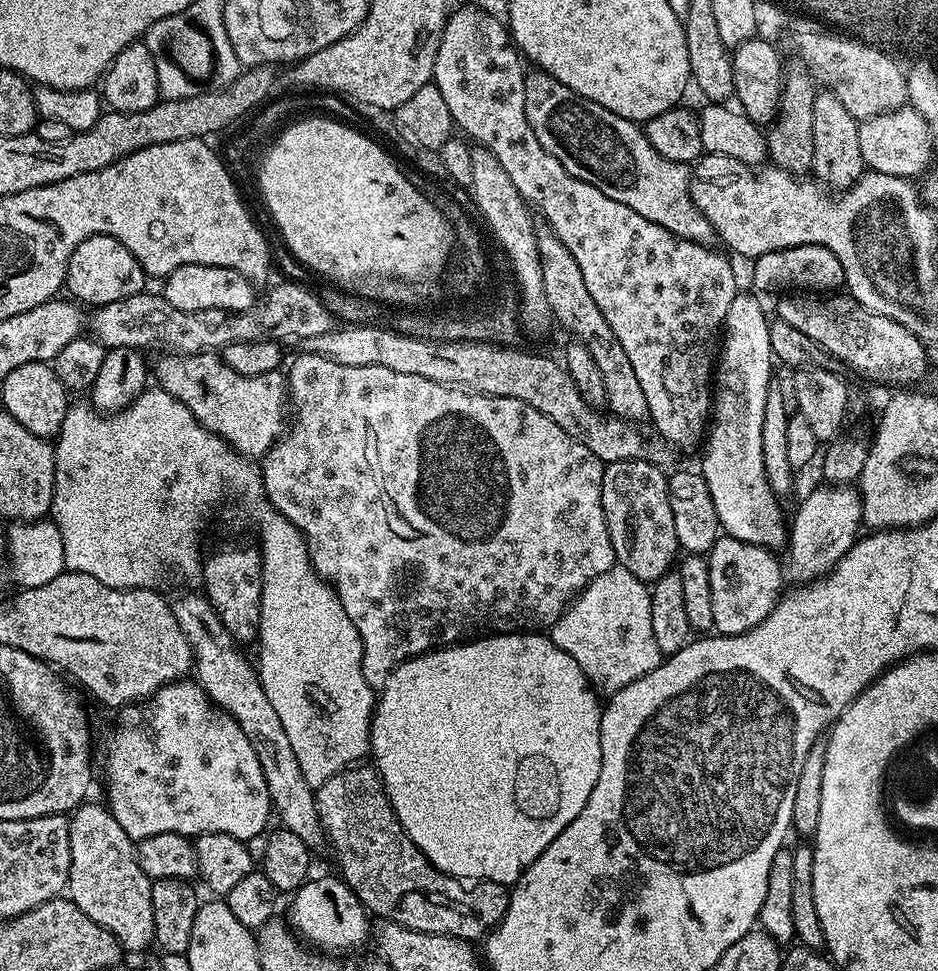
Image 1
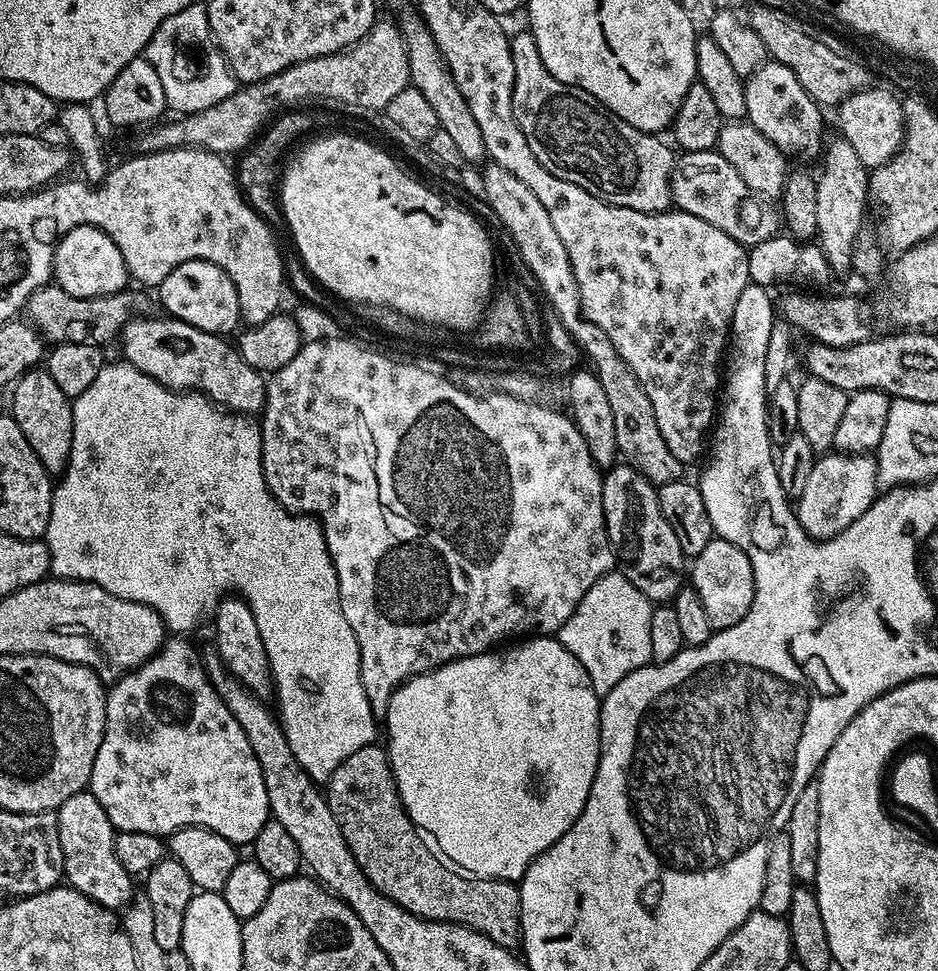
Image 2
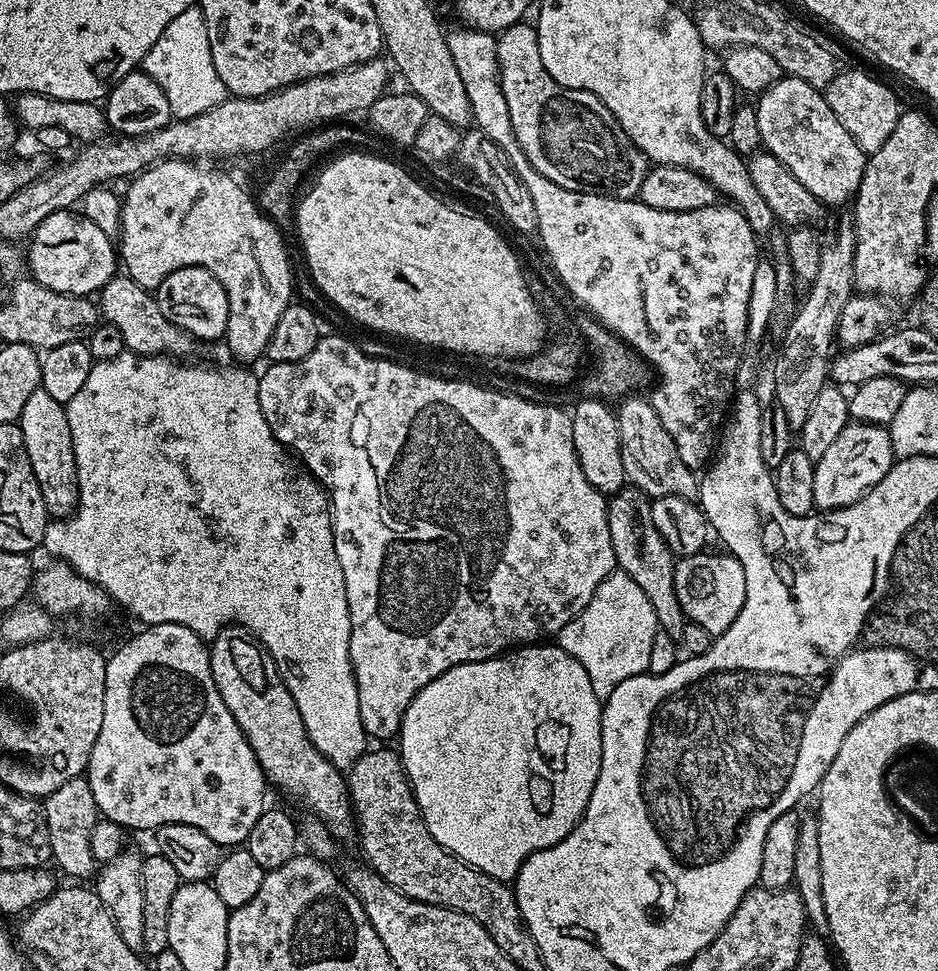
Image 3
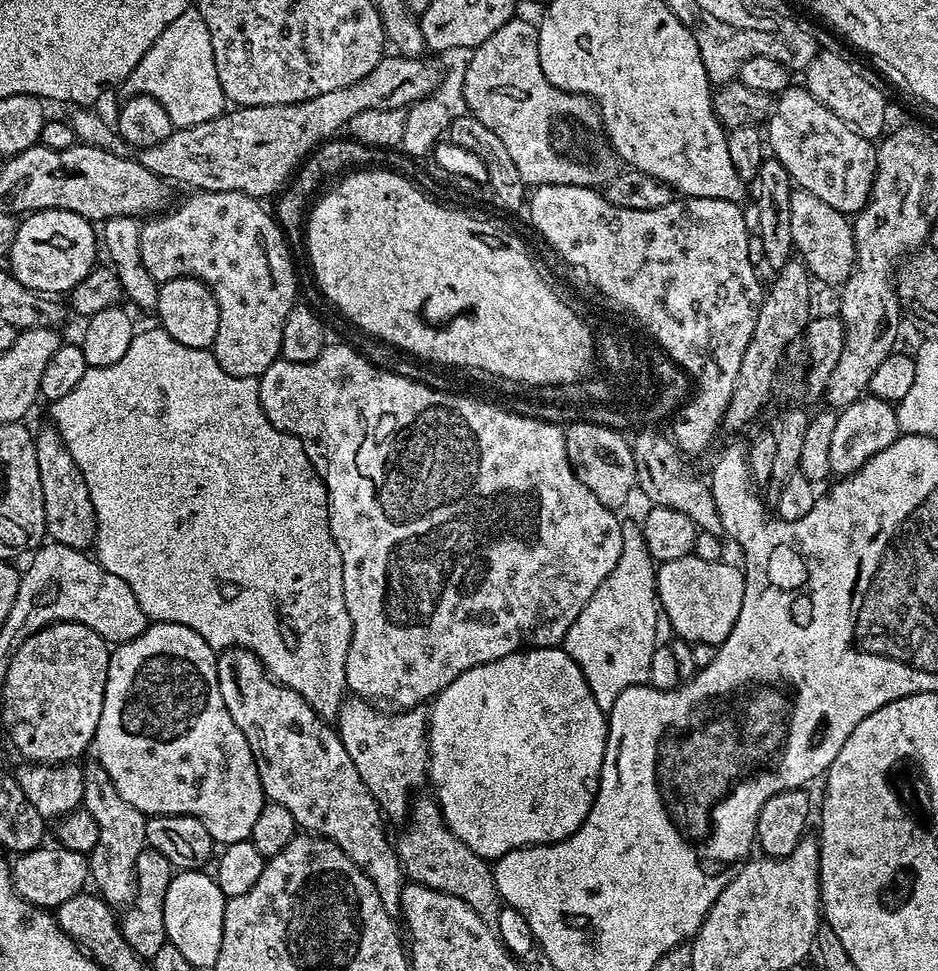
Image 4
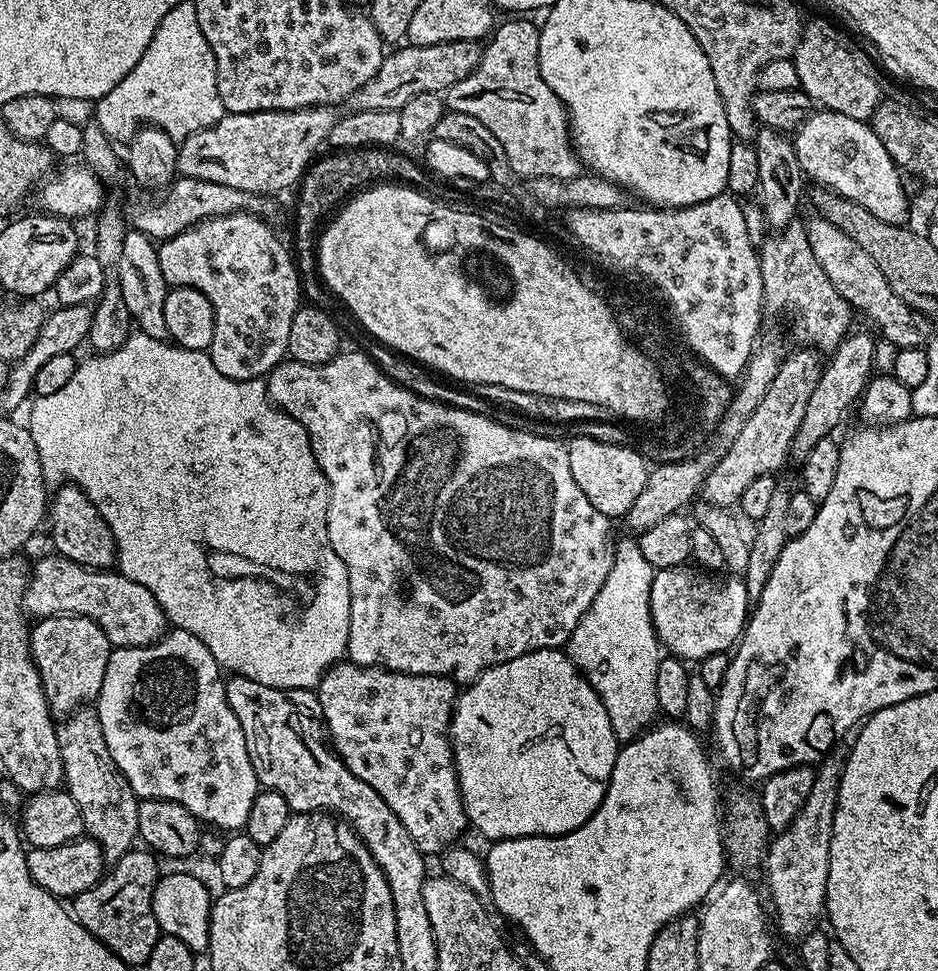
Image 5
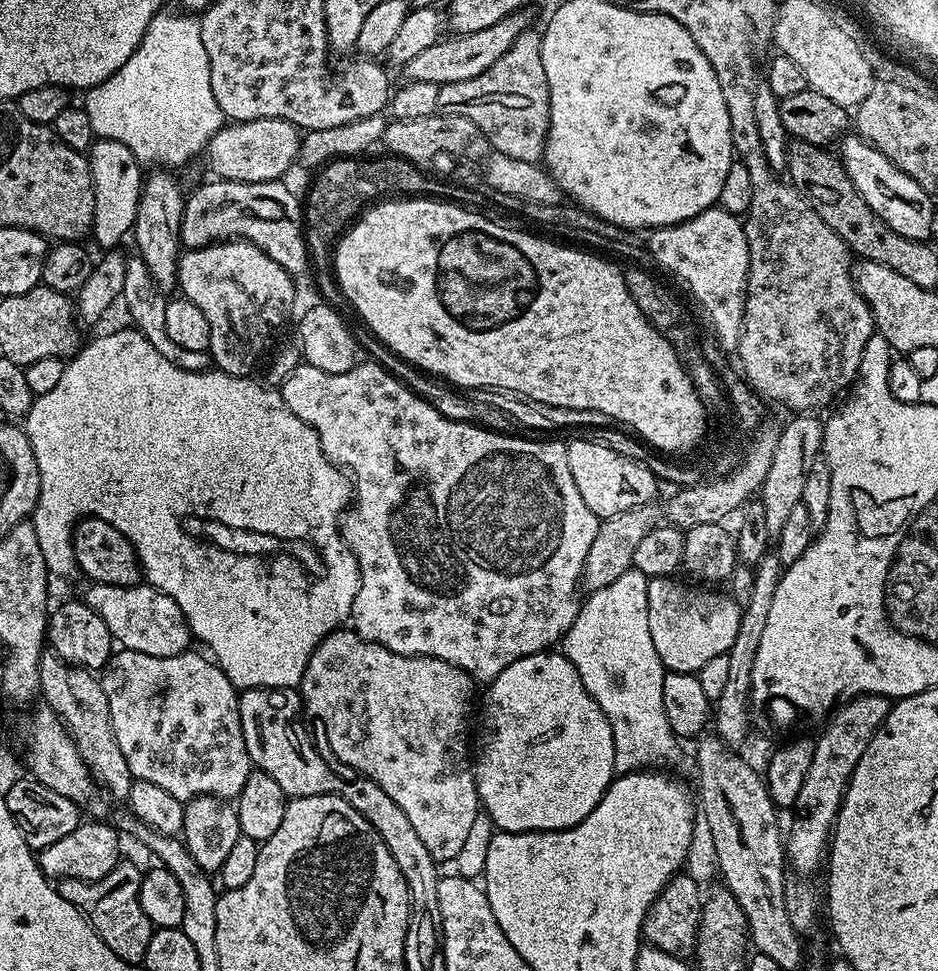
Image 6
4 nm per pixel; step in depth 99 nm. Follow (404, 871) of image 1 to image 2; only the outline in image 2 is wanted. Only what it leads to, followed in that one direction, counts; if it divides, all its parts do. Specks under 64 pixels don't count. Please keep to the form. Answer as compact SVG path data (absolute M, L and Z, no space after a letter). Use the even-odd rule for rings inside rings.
M373 742L362 746L362 750L354 750L354 754L350 754L350 758L346 758L346 762L342 762L342 766L338 766L338 770L334 770L334 774L326 781L326 795L334 822L338 822L338 830L342 830L342 838L346 838L346 846L350 846L350 854L354 854L362 874L381 894L410 910L410 914L421 916L423 920L464 924L467 928L486 934L486 938L490 938L490 942L498 942L498 946L509 950L519 949L522 944L522 898L519 887L510 880L486 880L465 874L449 866L433 851L429 841L406 814L390 767L387 747L380 745L379 748L378 745Z

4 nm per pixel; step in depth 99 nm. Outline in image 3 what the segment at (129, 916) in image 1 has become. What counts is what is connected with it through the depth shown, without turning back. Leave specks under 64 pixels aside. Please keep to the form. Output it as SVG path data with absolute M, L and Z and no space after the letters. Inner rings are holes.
M75 776L49 796L43 797L44 813L46 814L46 830L50 830L50 850L52 860L68 876L91 877L97 871L98 861L90 850L90 834L98 819L94 790L90 790L84 776Z

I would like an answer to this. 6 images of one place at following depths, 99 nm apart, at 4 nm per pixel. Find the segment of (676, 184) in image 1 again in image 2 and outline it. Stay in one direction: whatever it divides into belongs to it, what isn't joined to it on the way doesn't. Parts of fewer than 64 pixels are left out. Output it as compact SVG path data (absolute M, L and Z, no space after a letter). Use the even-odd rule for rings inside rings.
M524 30L511 37L510 54L514 58L514 90L512 91L512 109L516 125L526 134L534 158L558 178L582 186L591 196L597 196L608 204L617 204L639 212L667 212L673 207L670 194L670 178L674 163L674 152L671 147L660 141L659 135L651 132L640 132L634 126L622 122L594 94L569 84L558 82L542 62L538 54L538 42L531 31Z

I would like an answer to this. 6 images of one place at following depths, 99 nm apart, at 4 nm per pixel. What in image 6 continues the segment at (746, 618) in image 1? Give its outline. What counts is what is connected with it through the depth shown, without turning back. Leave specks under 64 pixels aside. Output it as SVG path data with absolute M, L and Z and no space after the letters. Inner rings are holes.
M654 576L651 577L651 579L649 579L648 581L648 617L650 618L650 639L654 641L654 650L658 650L658 658L661 660L662 663L664 663L665 669L667 669L667 671L670 672L691 672L693 674L699 672L702 666L706 666L706 662L710 662L710 658L718 658L719 656L728 654L731 648L734 646L735 640L739 637L738 628L740 624L740 616L741 616L741 609L742 609L741 605L737 604L735 599L733 599L731 595L725 594L725 596L723 596L722 593L716 592L720 590L713 590L711 587L708 586L696 586L696 587L700 587L700 588L691 588L691 586L688 584L679 584L679 582L676 581L676 578L673 578L672 576Z

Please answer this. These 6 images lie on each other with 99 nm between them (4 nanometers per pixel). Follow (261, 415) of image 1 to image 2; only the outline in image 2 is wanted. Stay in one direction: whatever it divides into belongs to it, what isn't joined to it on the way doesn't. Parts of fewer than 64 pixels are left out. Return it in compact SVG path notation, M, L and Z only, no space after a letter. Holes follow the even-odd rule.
M167 314L152 315L137 315L120 333L118 340L127 363L167 388L198 392L227 411L256 414L263 409L268 389L265 373L246 366L239 351L233 345L231 348L225 337L203 332Z

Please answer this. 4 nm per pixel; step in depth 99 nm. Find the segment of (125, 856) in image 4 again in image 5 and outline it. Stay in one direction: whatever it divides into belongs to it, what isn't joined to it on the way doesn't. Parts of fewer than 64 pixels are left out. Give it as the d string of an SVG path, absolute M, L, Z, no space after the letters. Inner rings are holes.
M85 706L76 709L57 727L58 750L62 750L64 767L63 787L78 802L82 810L84 831L96 840L105 861L115 862L132 851L138 840L138 806L140 800L126 782L124 775L114 766L110 750L106 750L106 738L96 717L96 709Z

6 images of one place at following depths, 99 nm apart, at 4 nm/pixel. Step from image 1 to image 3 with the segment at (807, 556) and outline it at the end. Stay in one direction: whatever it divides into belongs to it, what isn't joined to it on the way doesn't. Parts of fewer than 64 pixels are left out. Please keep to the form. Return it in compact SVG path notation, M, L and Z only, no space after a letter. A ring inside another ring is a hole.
M850 422L834 438L826 454L816 461L814 502L820 510L845 508L860 500L892 469L894 453L891 431L883 424Z

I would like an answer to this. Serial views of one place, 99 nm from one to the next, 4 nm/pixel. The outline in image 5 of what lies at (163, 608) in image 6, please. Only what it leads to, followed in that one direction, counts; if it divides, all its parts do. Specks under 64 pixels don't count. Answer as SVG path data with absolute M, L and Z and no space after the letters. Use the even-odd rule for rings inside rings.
M59 554L33 563L24 595L25 611L34 618L52 615L88 617L103 631L113 647L144 648L161 639L168 623L159 602L144 586L116 570L83 567Z

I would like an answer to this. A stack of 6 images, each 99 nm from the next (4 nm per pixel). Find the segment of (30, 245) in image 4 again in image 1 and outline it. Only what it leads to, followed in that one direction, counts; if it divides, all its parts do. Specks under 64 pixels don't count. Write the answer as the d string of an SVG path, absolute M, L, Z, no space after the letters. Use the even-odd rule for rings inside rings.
M109 236L86 238L86 242L82 242L78 250L74 250L74 254L70 254L70 262L64 275L67 295L84 306L99 306L130 298L145 291L144 283L146 283L144 271L142 266L138 266L134 254L130 254L130 250L122 246L122 242Z

